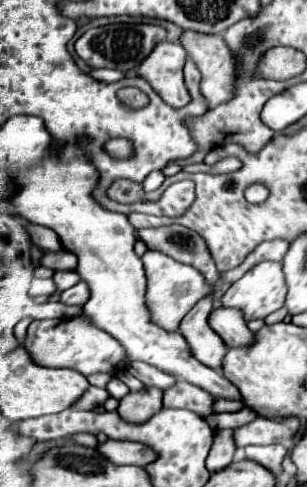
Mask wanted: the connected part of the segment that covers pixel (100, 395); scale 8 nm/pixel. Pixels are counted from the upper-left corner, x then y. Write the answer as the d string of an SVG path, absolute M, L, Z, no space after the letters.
M91 386L91 388L81 396L81 400L77 400L77 404L75 404L75 406L83 408L83 410L93 410L95 406L101 406L107 398L109 398L109 392L107 392L105 388Z

